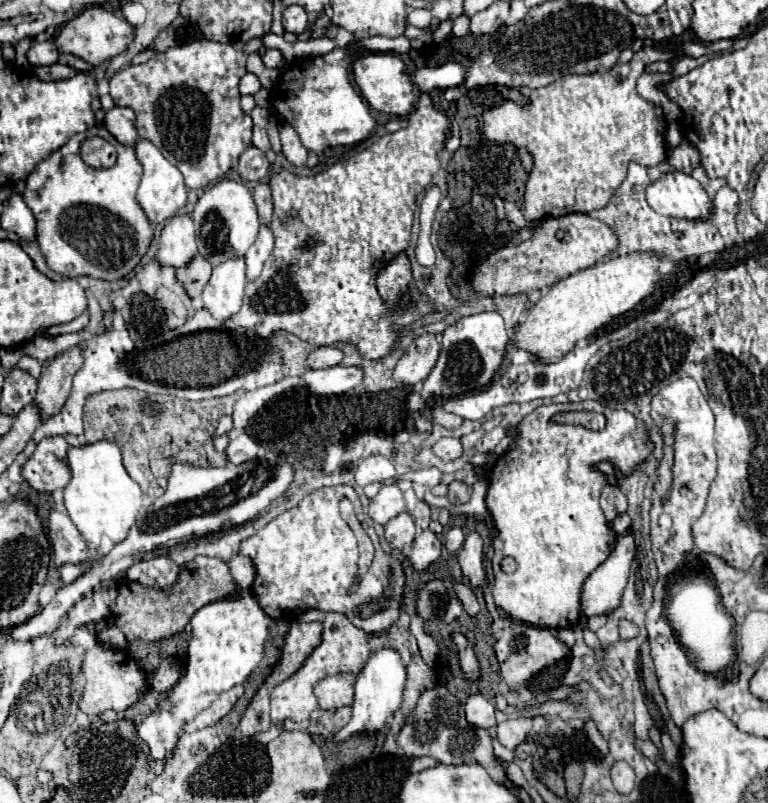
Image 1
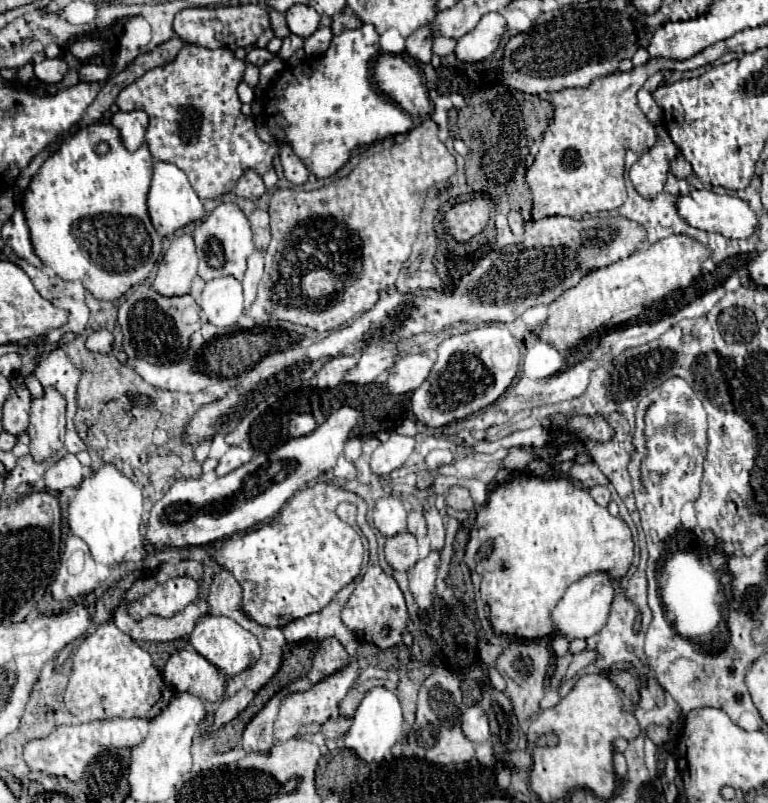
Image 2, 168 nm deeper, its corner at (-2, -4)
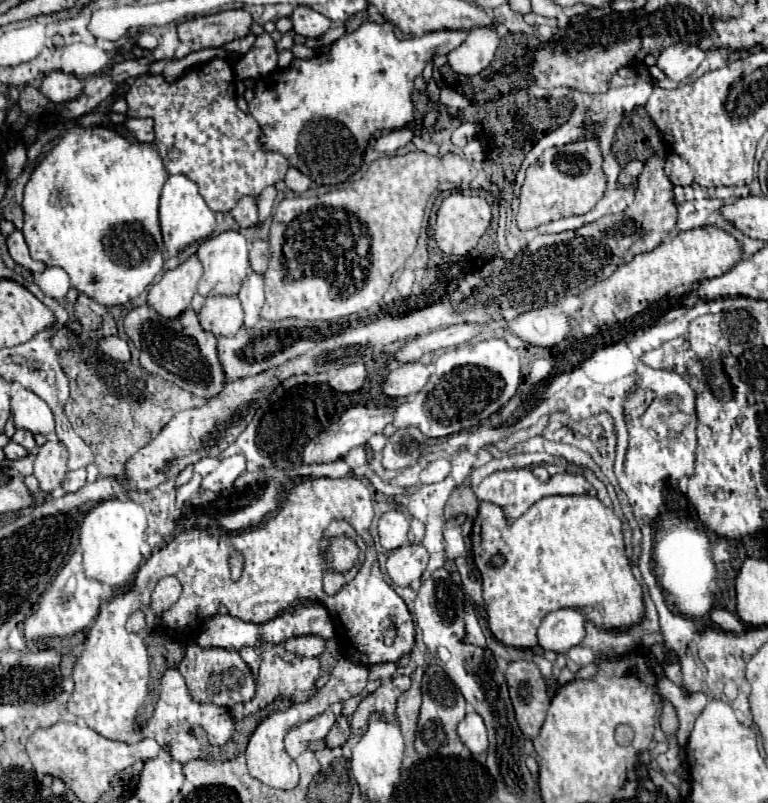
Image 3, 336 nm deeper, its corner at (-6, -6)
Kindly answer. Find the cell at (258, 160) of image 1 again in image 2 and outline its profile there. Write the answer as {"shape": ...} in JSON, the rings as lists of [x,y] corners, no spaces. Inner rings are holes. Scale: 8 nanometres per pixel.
{"shape":[[[248,170],[248,172],[240,178],[240,182],[236,184],[234,192],[236,192],[236,196],[254,202],[254,200],[258,200],[258,198],[266,192],[266,188],[264,188],[262,178],[260,178],[258,174],[254,174],[252,170]]]}

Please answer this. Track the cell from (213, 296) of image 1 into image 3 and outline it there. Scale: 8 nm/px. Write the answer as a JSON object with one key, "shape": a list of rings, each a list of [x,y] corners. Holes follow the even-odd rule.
{"shape":[[[208,296],[200,310],[200,324],[214,336],[234,336],[244,326],[238,296]]]}

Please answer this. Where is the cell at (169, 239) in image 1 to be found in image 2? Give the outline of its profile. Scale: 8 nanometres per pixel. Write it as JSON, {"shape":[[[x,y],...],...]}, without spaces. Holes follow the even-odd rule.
{"shape":[[[182,234],[172,240],[166,256],[158,266],[152,288],[162,296],[184,296],[190,292],[192,278],[198,270],[198,256],[192,236]]]}

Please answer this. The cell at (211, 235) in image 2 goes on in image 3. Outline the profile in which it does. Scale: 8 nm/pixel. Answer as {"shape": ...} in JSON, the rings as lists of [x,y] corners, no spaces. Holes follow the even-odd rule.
{"shape":[[[226,230],[218,236],[210,236],[200,242],[198,248],[198,258],[204,266],[204,276],[198,284],[198,292],[202,296],[208,294],[236,294],[246,280],[250,272],[250,262],[248,262],[248,242],[238,230]]]}

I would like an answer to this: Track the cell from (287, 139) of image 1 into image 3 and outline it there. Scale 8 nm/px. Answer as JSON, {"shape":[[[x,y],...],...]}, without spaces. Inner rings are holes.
{"shape":[[[294,166],[288,168],[284,182],[286,182],[286,186],[288,186],[292,192],[296,192],[296,194],[304,194],[304,192],[310,188],[310,184],[312,184],[312,180],[310,180],[306,174],[298,172],[298,168],[294,168]]]}

